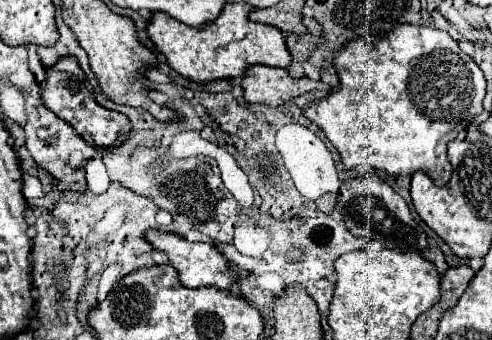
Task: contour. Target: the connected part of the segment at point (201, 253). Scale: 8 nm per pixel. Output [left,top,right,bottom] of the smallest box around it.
[145,230,237,290]

